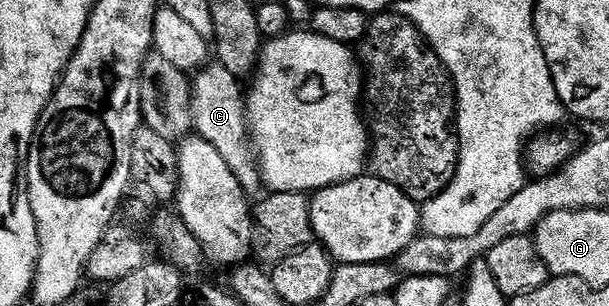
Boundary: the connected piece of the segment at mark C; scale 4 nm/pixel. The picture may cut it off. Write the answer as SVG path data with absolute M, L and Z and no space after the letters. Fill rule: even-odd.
M218 62L210 63L196 75L193 82L192 120L194 133L209 142L222 155L223 162L239 179L245 195L255 198L263 190L256 149L249 137L245 110L245 94L240 81Z

